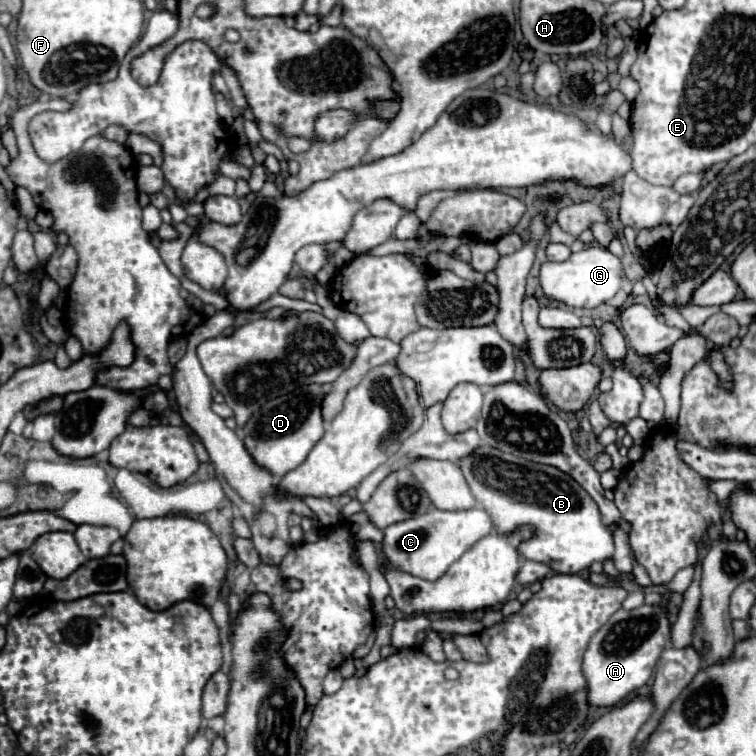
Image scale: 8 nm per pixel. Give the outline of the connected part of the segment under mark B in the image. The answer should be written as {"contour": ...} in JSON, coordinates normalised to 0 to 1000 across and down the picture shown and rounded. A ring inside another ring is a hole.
{"contour":[[[635,590],[624,603],[608,608],[611,624],[630,664],[651,683],[661,706],[677,704],[685,693],[706,693],[712,709],[690,717],[688,733],[696,741],[722,743],[741,759],[765,759],[786,743],[802,743],[812,735],[815,696],[802,696],[788,664],[738,619],[688,608],[651,590]]]}

